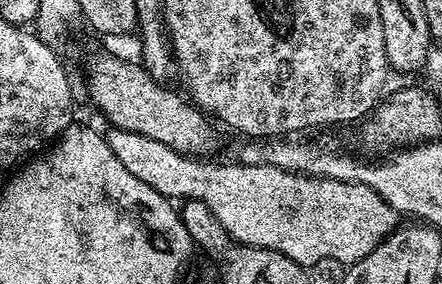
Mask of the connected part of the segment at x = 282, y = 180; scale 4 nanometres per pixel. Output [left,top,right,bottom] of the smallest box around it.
[105,127,401,266]

